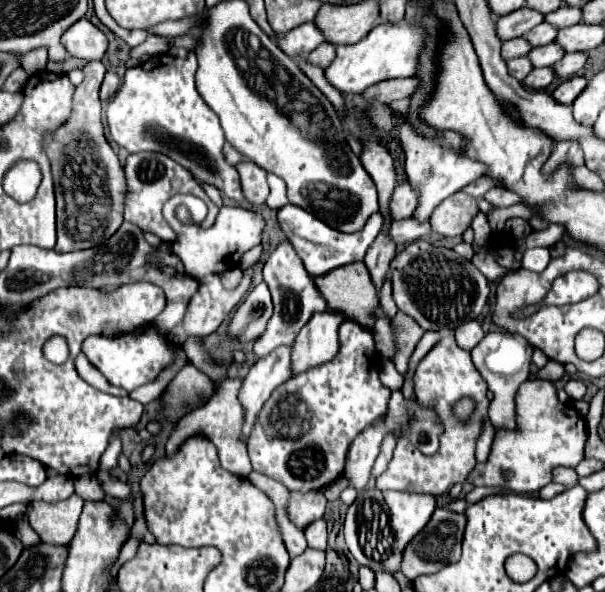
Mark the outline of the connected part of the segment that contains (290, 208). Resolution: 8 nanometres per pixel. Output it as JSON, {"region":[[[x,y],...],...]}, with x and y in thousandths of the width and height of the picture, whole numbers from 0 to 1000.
{"region":[[[474,345],[468,348],[461,358],[458,358],[458,372],[461,372],[461,382],[464,389],[471,392],[471,399],[481,405],[484,419],[491,422],[494,436],[501,439],[507,459],[514,466],[537,466],[540,459],[547,459],[550,453],[560,453],[560,449],[570,449],[570,446],[580,446],[580,443],[590,443],[590,439],[600,439],[603,436],[603,426],[610,422],[610,416],[617,412],[617,405],[623,402],[630,382],[633,382],[633,368],[630,361],[617,361],[610,368],[610,375],[603,378],[603,385],[590,395],[567,395],[560,389],[550,389],[544,385],[537,375],[531,375],[527,368],[521,368],[514,358],[494,351],[494,348],[484,348],[484,345]]]}

